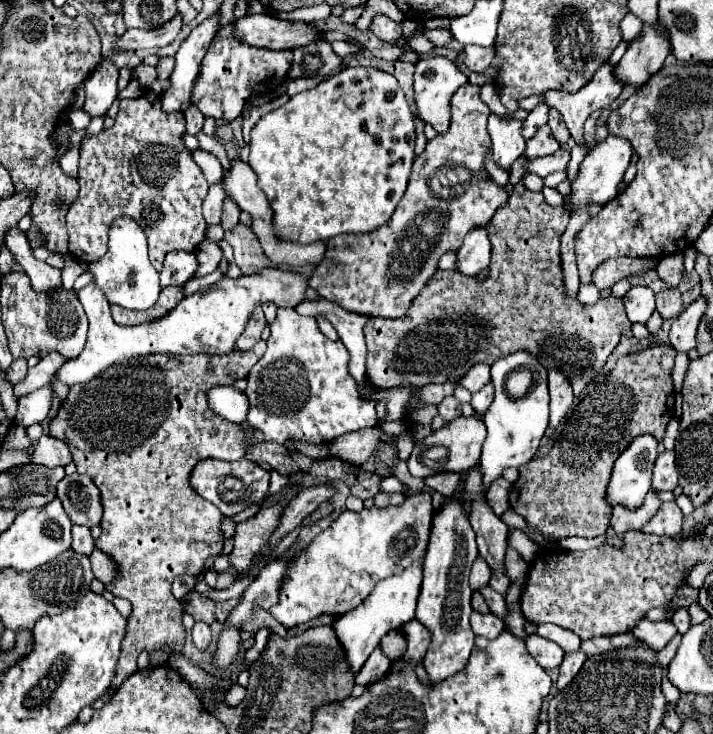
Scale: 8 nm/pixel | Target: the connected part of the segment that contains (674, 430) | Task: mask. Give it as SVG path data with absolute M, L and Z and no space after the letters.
M676 411L674 419L666 427L666 433L664 433L664 439L662 439L662 443L664 443L666 449L674 449L674 441L678 437L678 425L680 425L678 421L680 421L680 411Z

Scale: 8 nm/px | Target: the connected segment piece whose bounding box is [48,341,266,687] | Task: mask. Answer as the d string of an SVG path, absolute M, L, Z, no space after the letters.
M260 341L248 353L234 351L224 357L208 355L164 355L152 353L136 357L124 363L116 363L102 371L86 385L72 385L68 397L62 401L56 417L50 421L50 437L68 441L68 449L76 463L78 473L88 475L102 495L102 535L94 541L94 547L106 553L116 565L118 575L106 589L114 597L124 597L132 603L132 615L128 617L126 635L116 667L116 685L120 687L126 677L134 673L134 661L142 649L152 651L160 645L172 645L174 653L184 647L182 603L172 597L170 585L178 575L198 575L208 557L222 551L224 539L220 537L222 513L210 501L202 499L190 487L190 473L202 459L216 457L224 461L238 461L246 449L264 441L264 433L252 429L252 441L248 441L246 427L218 417L206 401L206 393L218 385L232 385L244 379L250 369L260 361L266 351L266 341Z

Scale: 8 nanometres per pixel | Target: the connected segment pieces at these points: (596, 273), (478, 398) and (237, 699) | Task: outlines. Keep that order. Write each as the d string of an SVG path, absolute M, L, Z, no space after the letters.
M618 257L618 259L606 259L602 265L598 265L592 271L592 283L598 289L610 289L616 281L630 277L630 275L644 275L644 265L652 265L652 259L630 259L630 257Z
M490 381L480 391L476 391L472 395L472 407L474 407L476 415L484 415L492 401L494 401L494 387L492 387L492 381Z
M235 683L225 694L226 704L235 707L242 702L246 695L246 688Z

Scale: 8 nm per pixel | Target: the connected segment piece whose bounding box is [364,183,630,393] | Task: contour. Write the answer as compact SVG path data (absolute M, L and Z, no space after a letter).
M518 183L508 205L498 209L488 225L492 269L484 283L480 283L476 277L460 277L460 273L454 271L436 271L428 285L412 301L412 307L404 317L374 317L366 323L366 377L370 383L378 389L396 389L402 385L408 387L408 383L412 389L420 389L430 383L460 381L474 363L482 361L492 365L496 357L504 357L516 349L526 349L532 351L532 355L540 355L544 351L544 367L560 369L572 381L574 393L580 393L596 377L596 373L602 371L602 365L620 341L622 329L630 329L630 321L624 313L624 303L620 297L610 295L594 305L584 305L566 295L560 265L560 237L568 225L568 217L568 209L548 205L542 193L532 193Z

